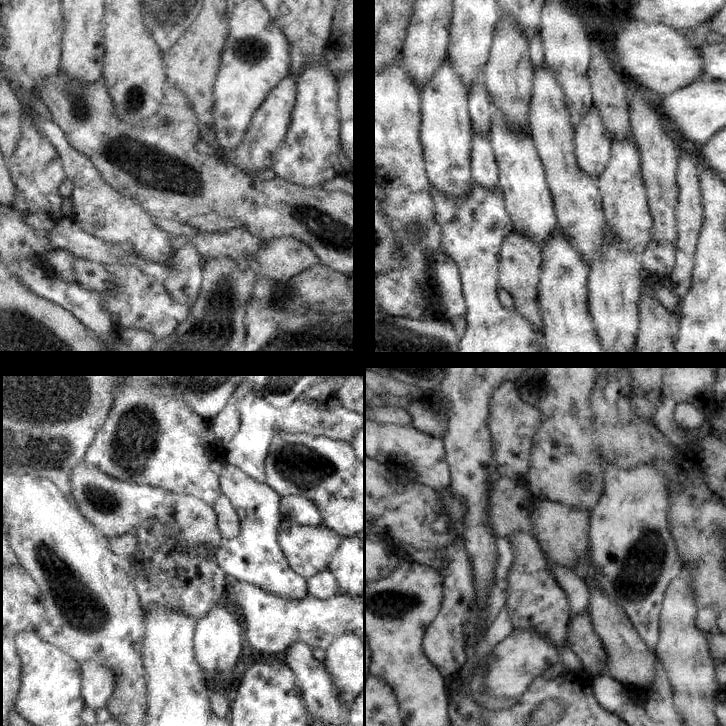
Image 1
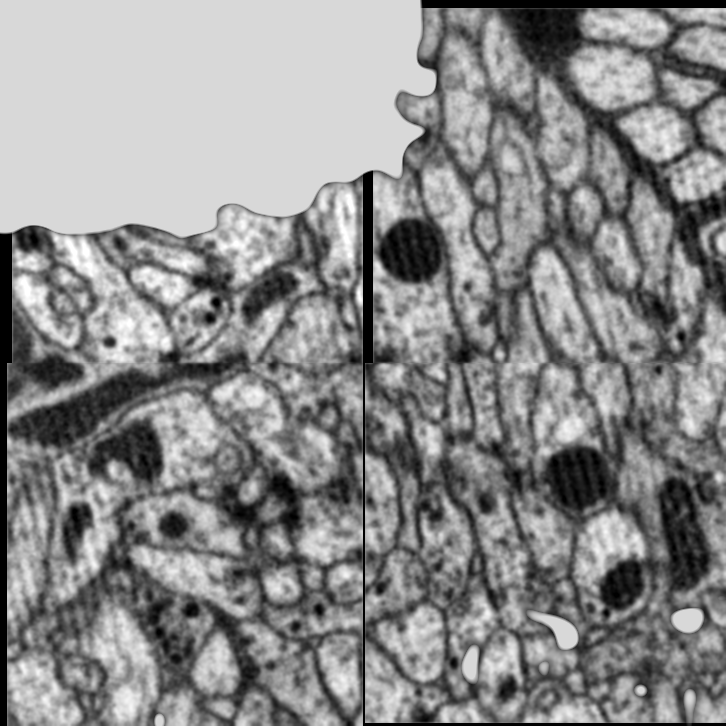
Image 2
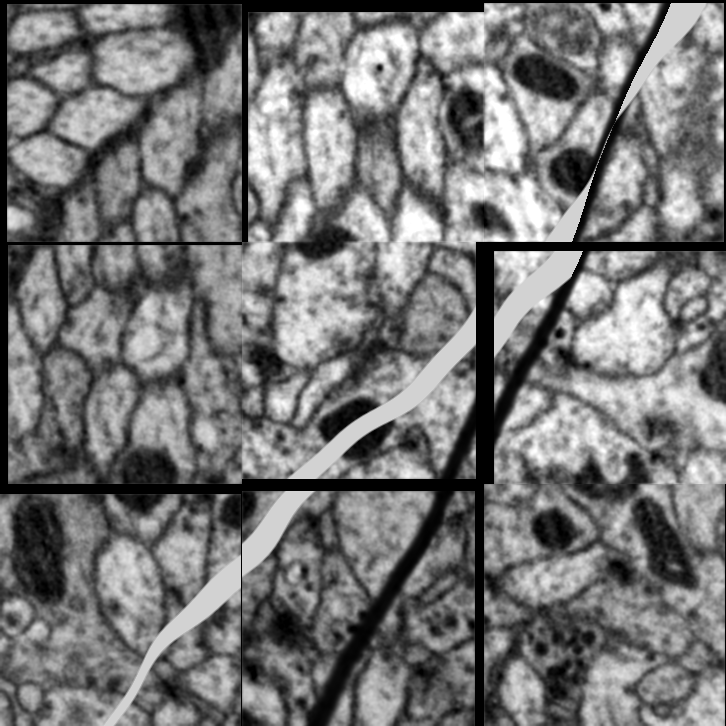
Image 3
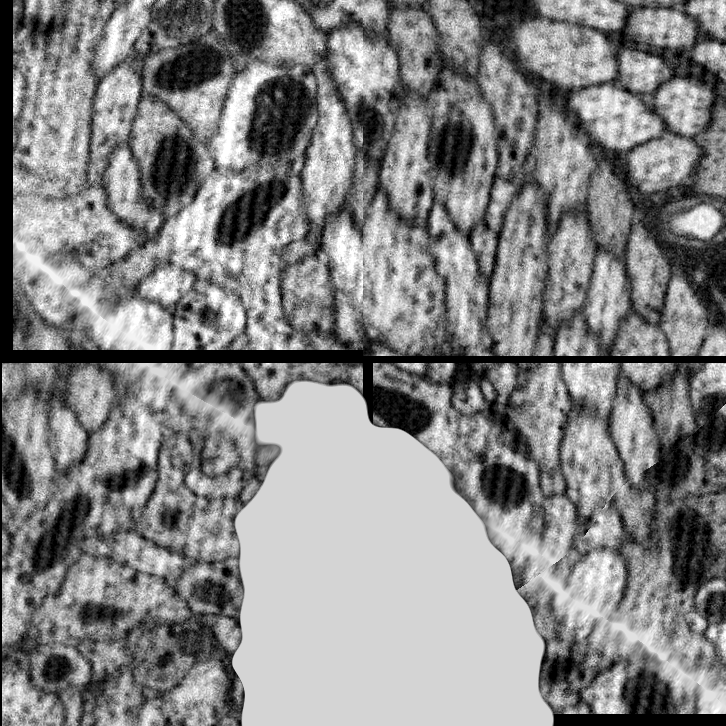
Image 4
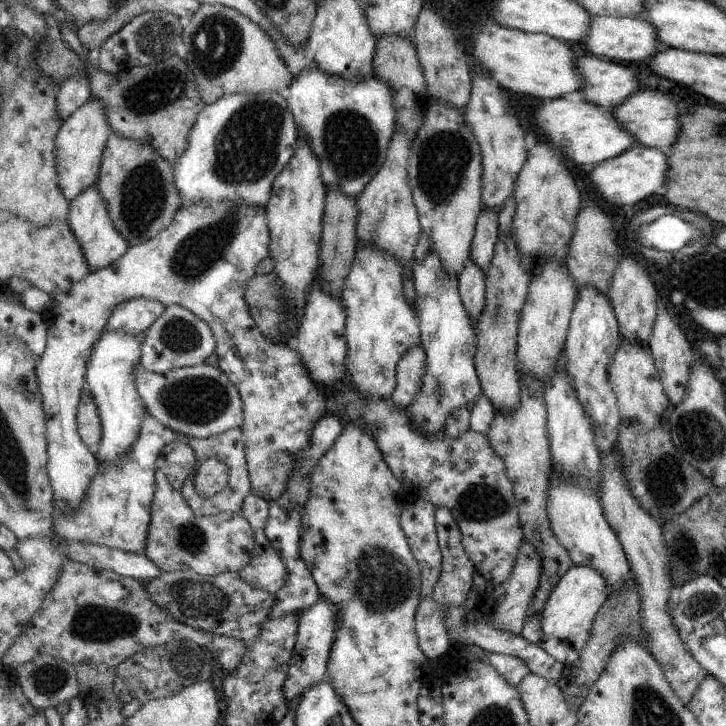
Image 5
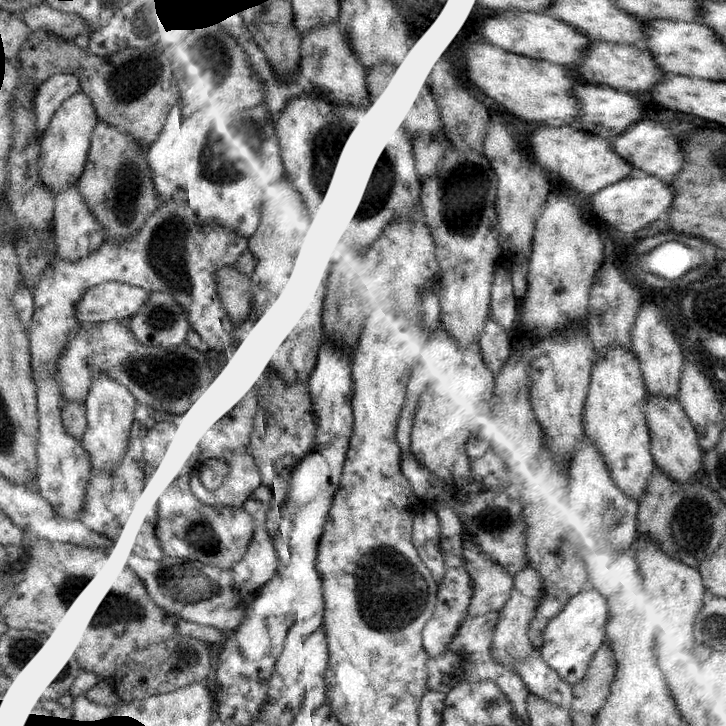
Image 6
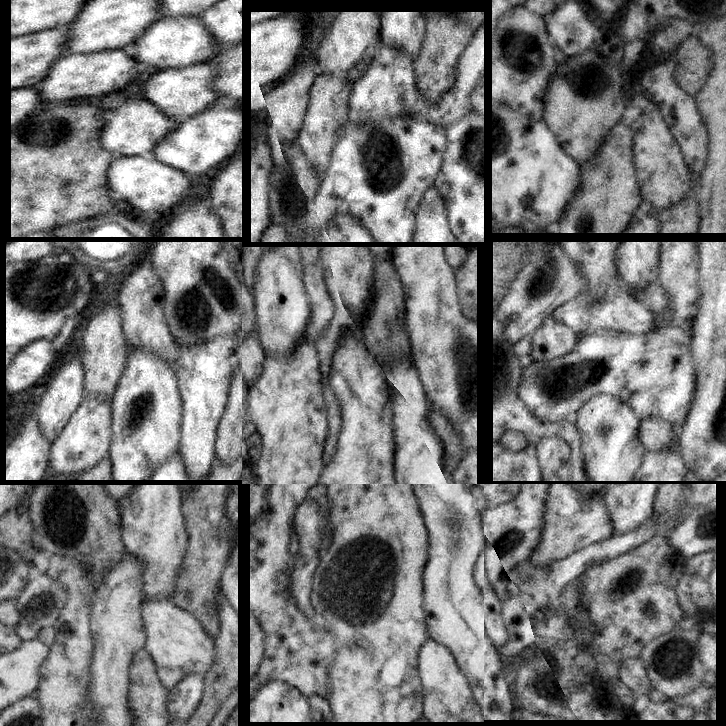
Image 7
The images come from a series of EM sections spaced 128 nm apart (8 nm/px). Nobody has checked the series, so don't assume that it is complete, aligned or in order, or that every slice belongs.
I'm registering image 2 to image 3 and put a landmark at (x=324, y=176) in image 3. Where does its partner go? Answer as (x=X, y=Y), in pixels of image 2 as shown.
(x=415, y=177)

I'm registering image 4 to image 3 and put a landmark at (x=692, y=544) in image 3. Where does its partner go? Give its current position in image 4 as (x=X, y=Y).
(x=36, y=529)

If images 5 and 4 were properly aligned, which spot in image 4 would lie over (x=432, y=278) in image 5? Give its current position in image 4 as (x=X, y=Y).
(x=445, y=267)

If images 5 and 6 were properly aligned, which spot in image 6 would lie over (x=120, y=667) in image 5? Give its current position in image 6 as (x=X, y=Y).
(x=123, y=656)

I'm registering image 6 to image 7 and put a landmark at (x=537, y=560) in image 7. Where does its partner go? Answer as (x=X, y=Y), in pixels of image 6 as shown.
(x=173, y=564)

